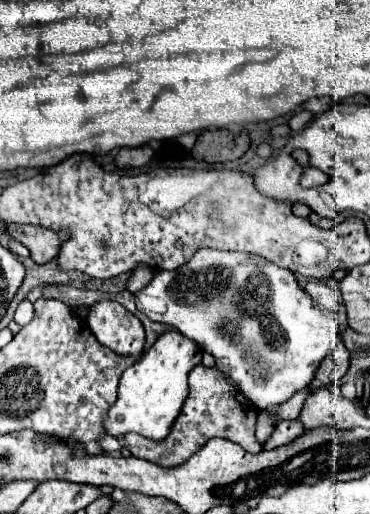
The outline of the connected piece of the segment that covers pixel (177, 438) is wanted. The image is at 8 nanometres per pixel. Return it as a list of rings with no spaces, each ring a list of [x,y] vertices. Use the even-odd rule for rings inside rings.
[[[196,365],[190,371],[190,395],[188,395],[180,413],[182,415],[178,415],[170,435],[164,441],[156,443],[156,441],[142,437],[142,435],[128,433],[122,439],[124,445],[132,451],[134,457],[152,461],[152,463],[158,463],[164,467],[182,465],[192,453],[196,453],[212,437],[224,437],[228,441],[234,441],[250,453],[262,451],[262,443],[256,439],[256,413],[258,413],[258,409],[248,399],[244,399],[244,395],[236,389],[236,385],[228,377],[224,377],[224,373],[218,371],[216,367],[210,369],[204,365]]]

